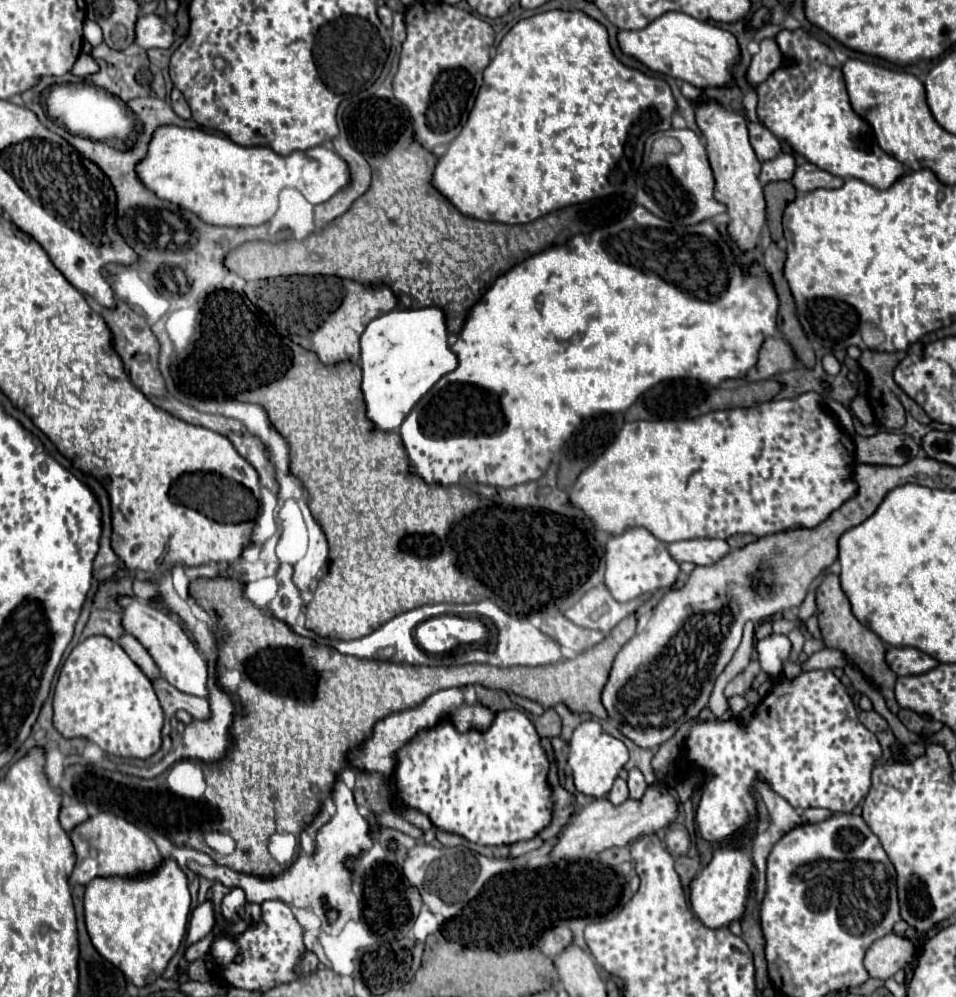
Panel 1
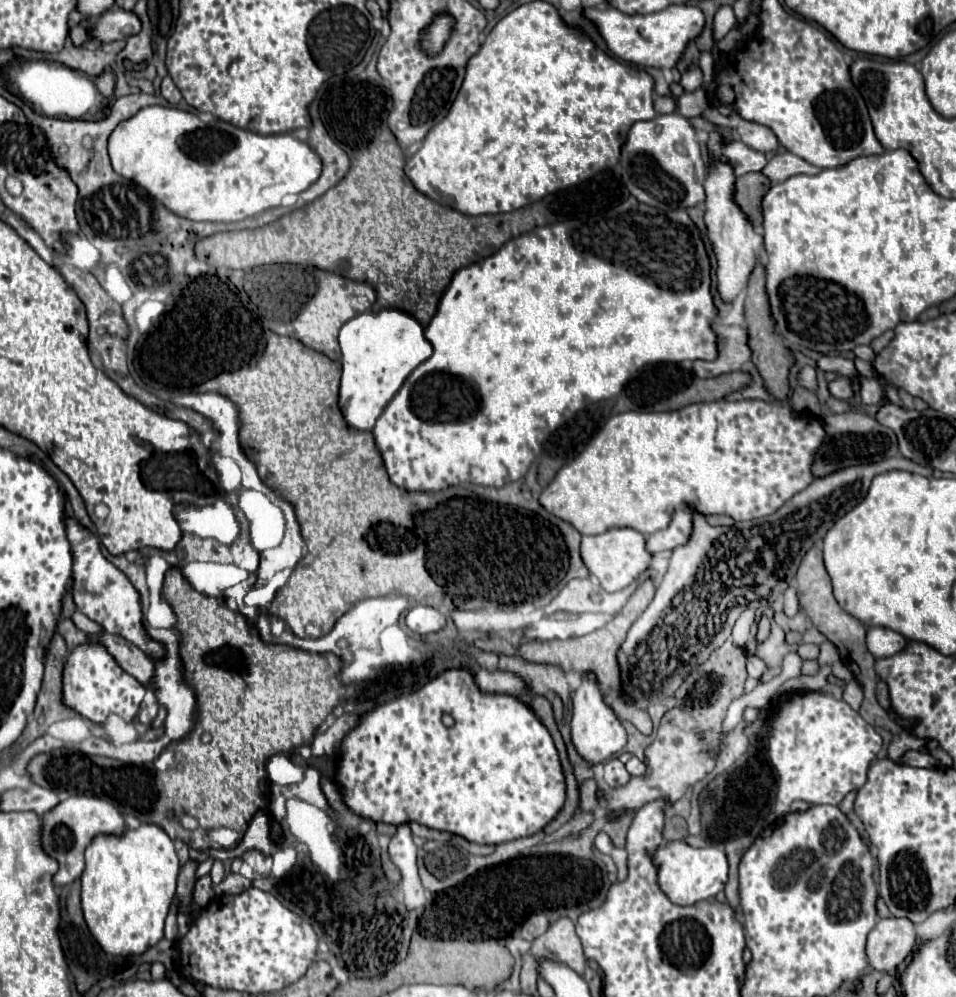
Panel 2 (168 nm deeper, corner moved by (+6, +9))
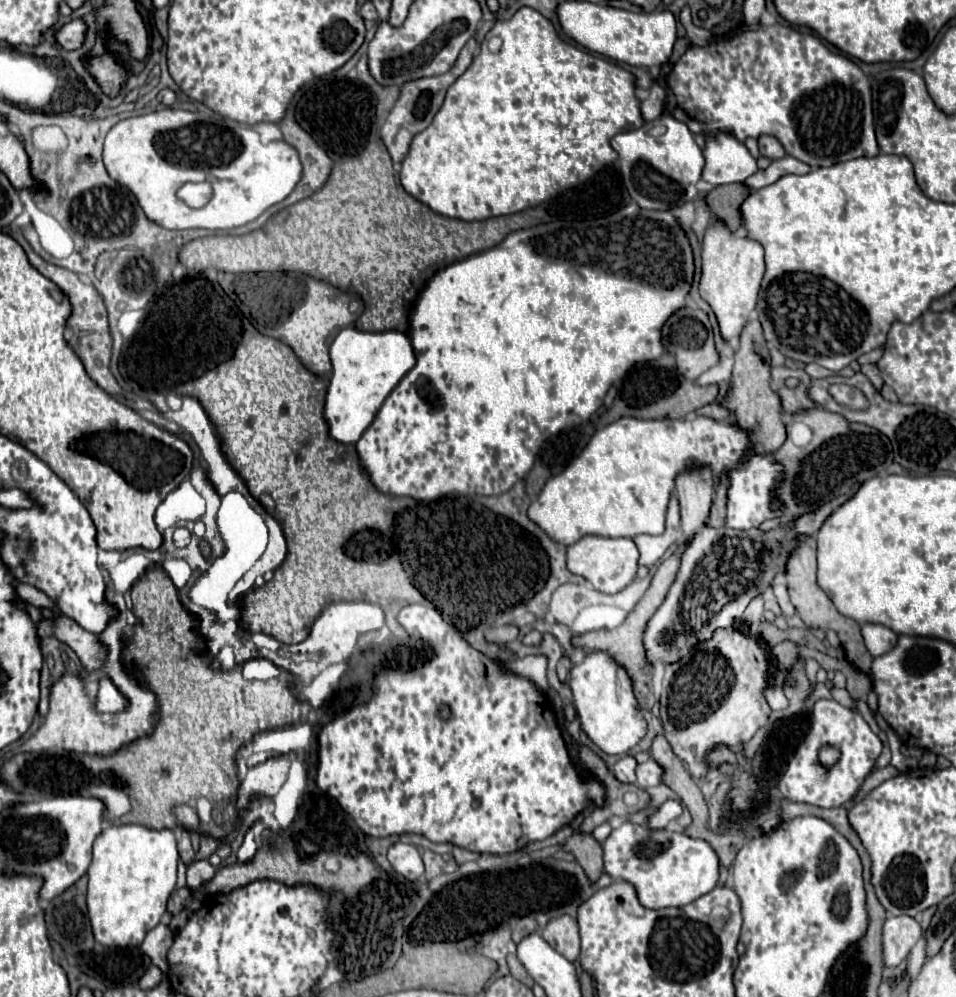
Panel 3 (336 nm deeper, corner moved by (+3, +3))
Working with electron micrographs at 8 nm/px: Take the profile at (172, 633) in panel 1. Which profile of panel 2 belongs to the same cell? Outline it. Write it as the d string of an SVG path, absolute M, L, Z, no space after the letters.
M66 518L66 530L68 530L68 540L72 546L74 554L74 602L80 612L84 612L90 620L96 620L104 626L106 632L118 634L126 638L128 642L136 644L144 654L148 654L152 660L164 660L166 658L166 646L162 642L154 642L146 634L144 626L144 614L142 614L142 604L140 604L140 594L134 588L134 584L116 568L112 566L100 552L100 544L96 536L86 530L84 526L78 524L74 518Z

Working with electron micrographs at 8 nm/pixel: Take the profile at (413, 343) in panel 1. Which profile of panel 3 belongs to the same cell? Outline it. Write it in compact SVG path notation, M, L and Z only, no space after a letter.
M343 328L331 342L329 356L333 374L327 386L323 416L333 440L355 444L373 422L389 392L415 366L415 352L403 332L361 332L355 328Z

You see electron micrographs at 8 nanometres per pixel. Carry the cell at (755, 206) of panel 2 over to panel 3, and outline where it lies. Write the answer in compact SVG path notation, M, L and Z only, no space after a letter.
M723 184L715 186L707 196L705 202L715 218L719 218L731 232L741 228L741 216L739 206L749 196L751 190L747 190L743 184Z

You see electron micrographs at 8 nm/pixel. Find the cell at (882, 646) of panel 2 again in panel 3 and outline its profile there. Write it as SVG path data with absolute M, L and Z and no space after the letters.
M863 624L861 634L865 638L865 646L873 656L881 656L889 652L897 644L897 634L881 624Z

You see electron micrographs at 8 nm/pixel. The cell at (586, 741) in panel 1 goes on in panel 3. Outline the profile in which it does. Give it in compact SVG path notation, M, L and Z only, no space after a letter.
M601 650L587 652L583 662L571 668L569 686L573 690L573 702L575 702L583 732L603 752L627 754L647 734L647 722L633 694L633 682L625 672L625 668L621 668L607 652L601 652Z

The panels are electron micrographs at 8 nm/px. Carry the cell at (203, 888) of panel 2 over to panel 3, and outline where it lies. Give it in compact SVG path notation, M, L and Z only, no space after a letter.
M193 860L187 864L187 884L193 890L193 896L203 900L205 894L199 892L199 886L205 884L207 880L211 880L215 874L215 868L207 862L207 860Z

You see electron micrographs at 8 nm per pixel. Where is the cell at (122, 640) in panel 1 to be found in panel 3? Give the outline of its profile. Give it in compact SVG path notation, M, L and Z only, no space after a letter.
M19 582L19 584L15 584L15 594L17 594L21 600L25 600L27 604L33 604L33 606L37 606L37 608L49 608L49 610L53 610L55 614L59 614L59 612L55 610L55 604L53 604L41 590L37 590L35 586L29 586L29 584Z

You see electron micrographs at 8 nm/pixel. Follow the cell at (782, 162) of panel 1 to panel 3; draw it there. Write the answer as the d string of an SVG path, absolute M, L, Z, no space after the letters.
M729 134L707 136L707 144L703 150L705 168L701 178L713 186L743 182L751 174L755 174L757 162L745 148L745 144L737 142Z

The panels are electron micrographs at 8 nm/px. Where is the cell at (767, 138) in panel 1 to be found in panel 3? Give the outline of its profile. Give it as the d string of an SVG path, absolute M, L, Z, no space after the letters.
M761 136L759 138L759 152L761 152L761 156L765 156L769 160L779 160L781 156L785 156L785 150L775 136Z

